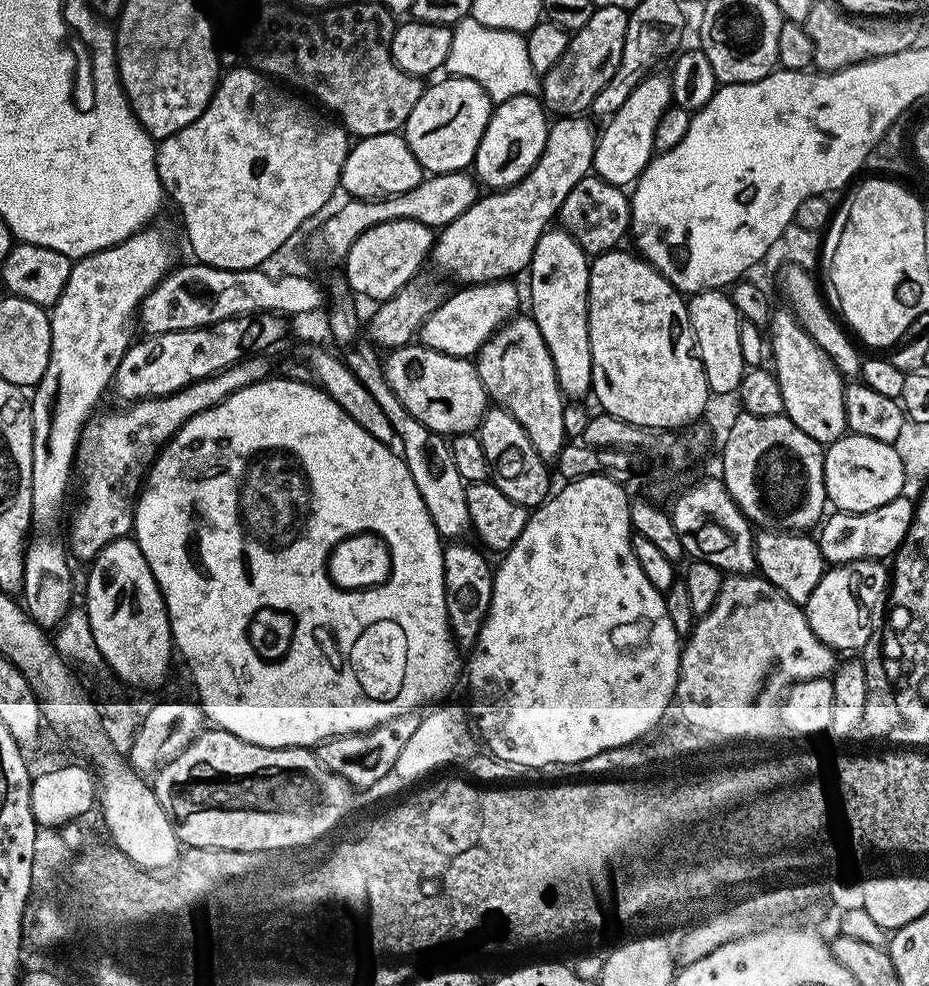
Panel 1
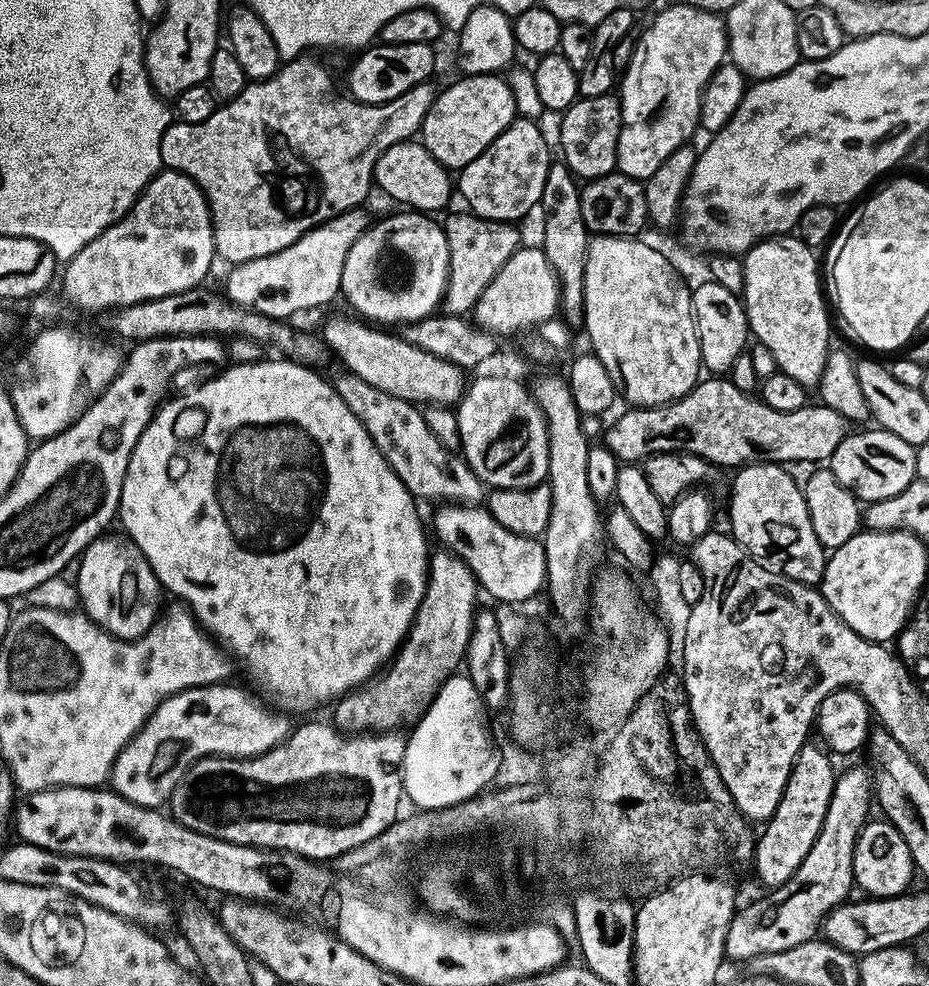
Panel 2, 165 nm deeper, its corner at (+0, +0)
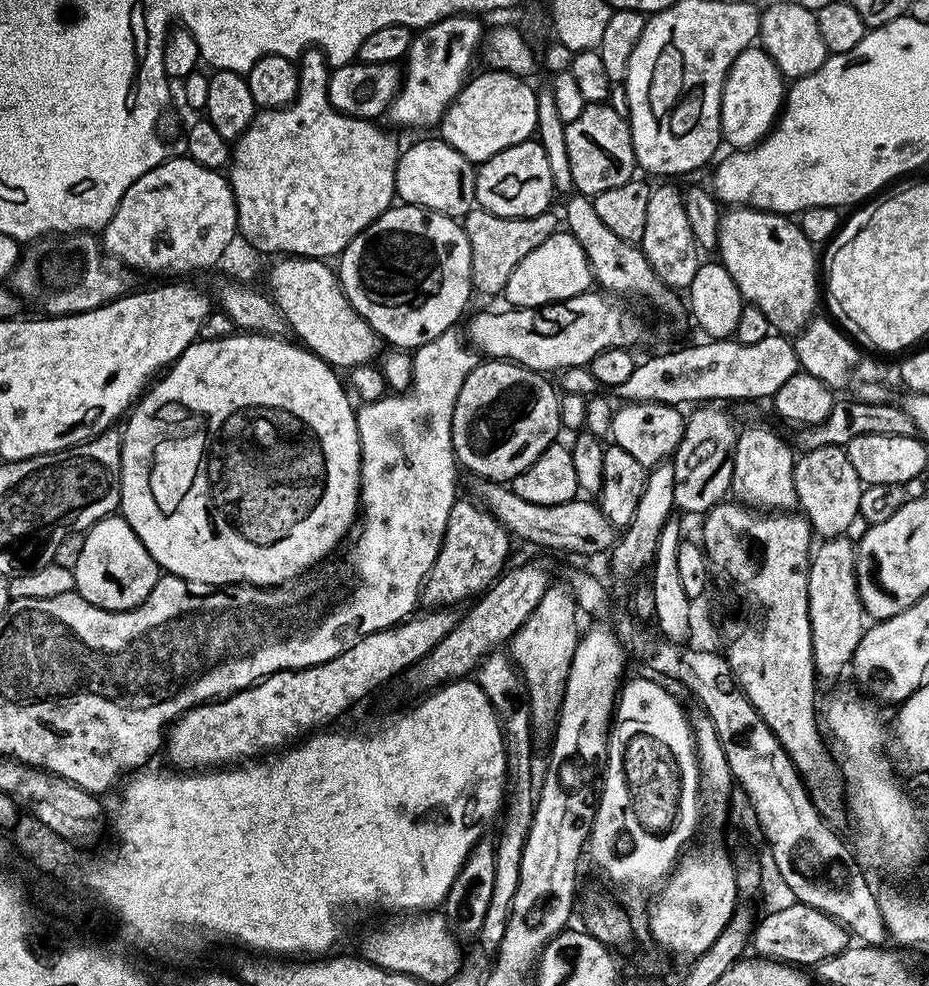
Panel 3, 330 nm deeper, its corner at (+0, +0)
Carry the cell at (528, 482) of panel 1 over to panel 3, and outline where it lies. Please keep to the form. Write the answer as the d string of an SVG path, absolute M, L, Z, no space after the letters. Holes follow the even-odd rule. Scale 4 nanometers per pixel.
M488 358L483 362L477 363L476 367L470 370L466 382L462 382L462 390L458 390L458 402L454 406L454 418L452 419L452 449L456 451L457 461L459 461L463 467L465 464L465 466L476 475L476 478L494 480L497 482L510 482L518 474L522 474L522 470L526 470L530 467L530 465L554 443L557 437L559 437L556 435L562 432L560 423L561 397L552 389L552 384L548 380L551 379L549 379L547 375L535 372L529 368L523 368L520 364L513 364L511 360L493 360Z

